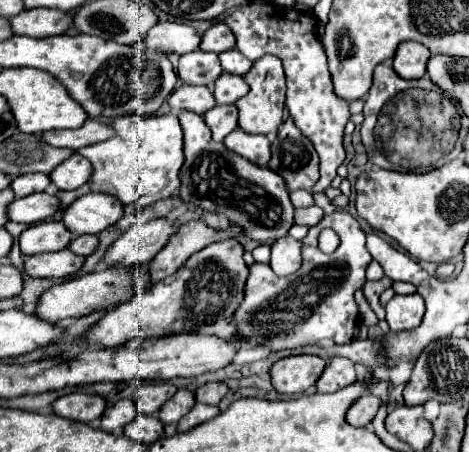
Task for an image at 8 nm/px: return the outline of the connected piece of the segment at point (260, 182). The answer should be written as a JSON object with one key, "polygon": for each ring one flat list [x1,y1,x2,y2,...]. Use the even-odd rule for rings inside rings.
{"polygon":[[192,111,178,115,184,131,184,165,180,169,178,195,184,203,194,203,206,213,222,215,228,223,238,225,242,235,258,243,270,243,286,237,294,225,294,207,284,179,268,167,250,163,248,159,228,151,222,143,212,141,208,125]]}

